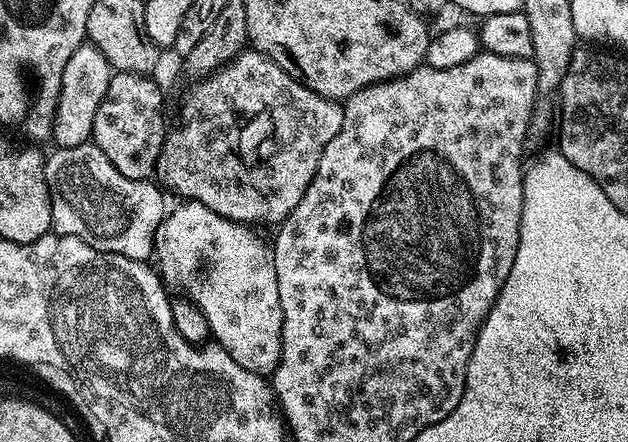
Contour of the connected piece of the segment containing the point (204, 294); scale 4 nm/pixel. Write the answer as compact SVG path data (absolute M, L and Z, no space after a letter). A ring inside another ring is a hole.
M180 202L176 209L165 215L156 231L155 255L160 255L164 264L169 264L180 278L189 299L195 301L206 314L208 331L215 343L221 344L246 370L268 378L276 371L282 354L282 302L278 298L278 278L274 274L271 247L255 236L249 225L239 220L227 220L214 210L195 202Z

